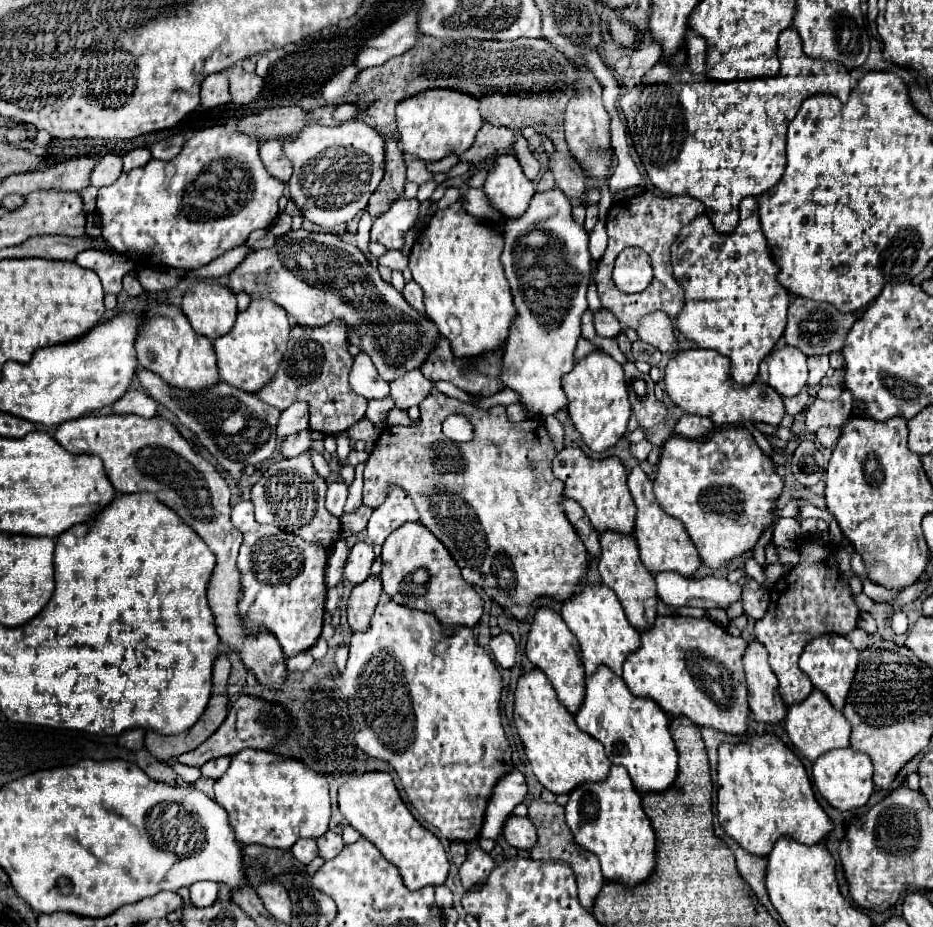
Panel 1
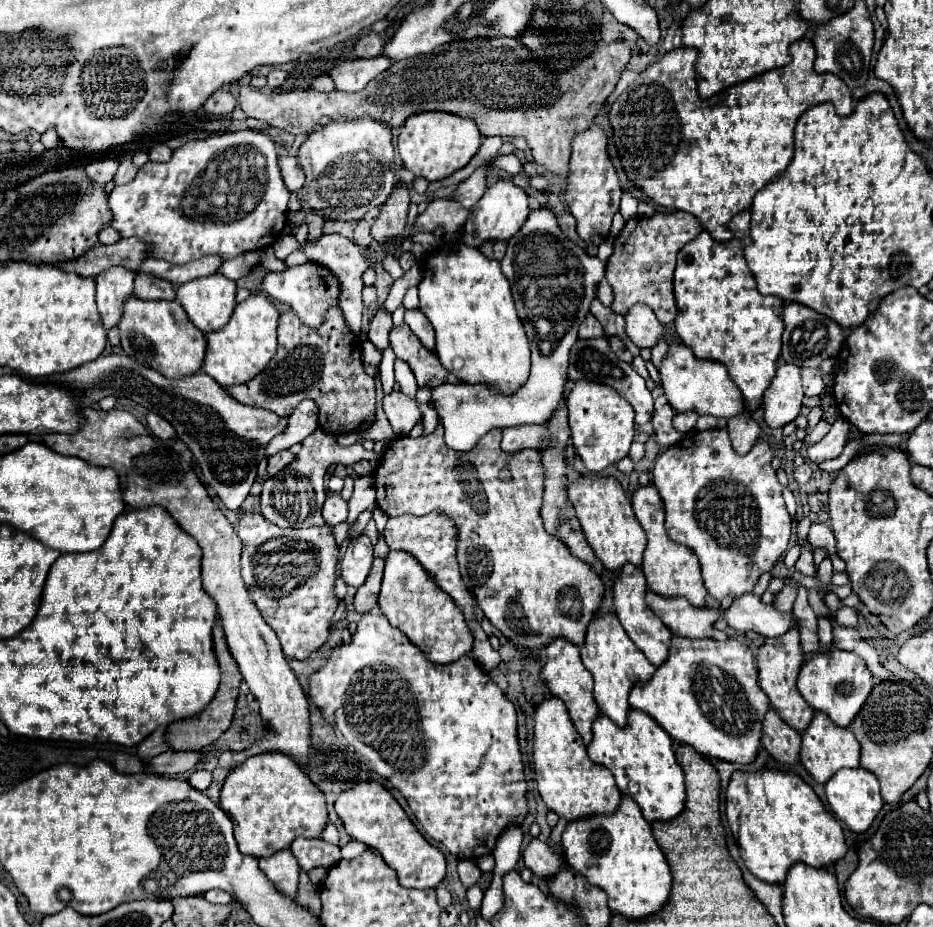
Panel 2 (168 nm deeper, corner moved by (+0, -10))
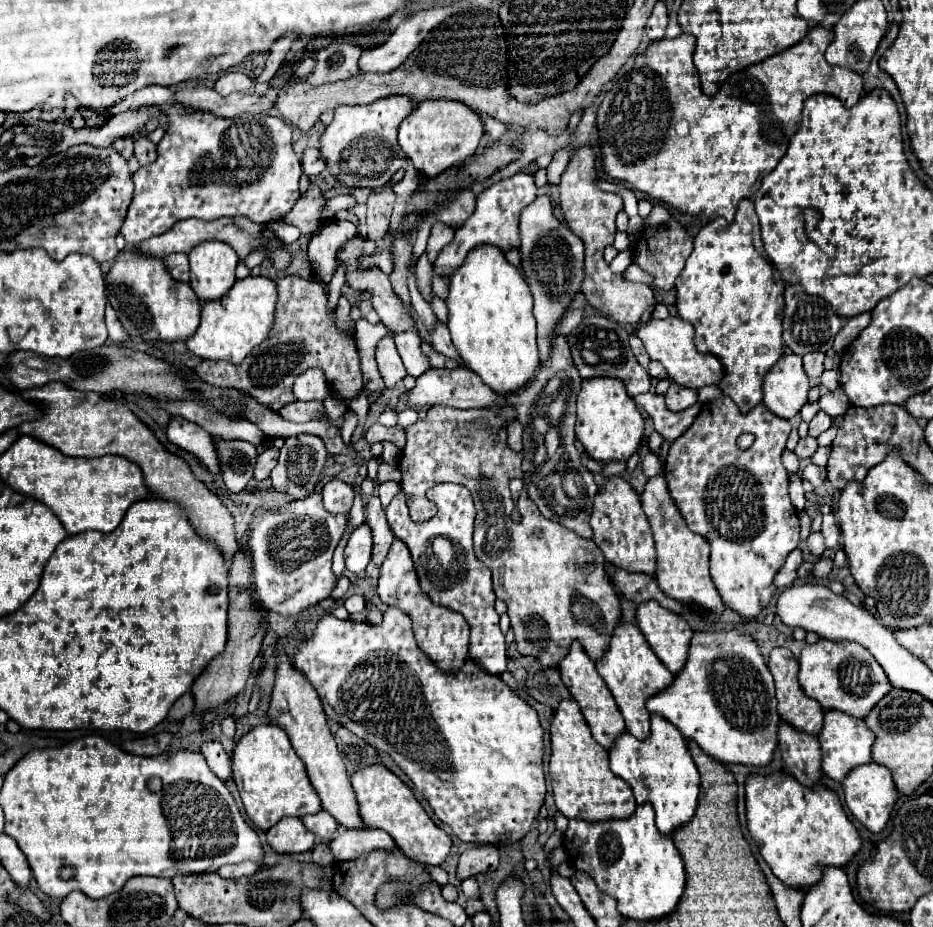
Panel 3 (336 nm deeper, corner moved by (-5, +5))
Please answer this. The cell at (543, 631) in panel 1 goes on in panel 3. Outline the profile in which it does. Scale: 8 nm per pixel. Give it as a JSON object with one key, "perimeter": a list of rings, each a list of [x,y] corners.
{"perimeter":[[[574,641],[570,645],[570,651],[568,655],[564,655],[558,663],[558,671],[560,671],[560,677],[562,677],[562,683],[566,685],[566,689],[570,691],[570,695],[578,701],[580,709],[582,709],[582,715],[586,717],[586,723],[594,735],[594,739],[604,747],[604,749],[610,749],[614,739],[624,731],[624,719],[620,715],[620,709],[618,705],[614,703],[614,697],[610,695],[608,687],[604,685],[602,677],[598,675],[596,671],[596,665],[594,661],[588,657],[588,653],[584,653],[580,641]]]}

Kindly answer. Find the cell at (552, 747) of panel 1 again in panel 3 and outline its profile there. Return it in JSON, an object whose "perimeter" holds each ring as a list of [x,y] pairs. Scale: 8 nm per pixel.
{"perimeter":[[[568,697],[562,699],[552,715],[550,723],[550,783],[554,791],[556,807],[568,819],[578,817],[584,821],[602,821],[602,819],[622,819],[632,815],[636,801],[632,797],[630,785],[616,777],[608,767],[608,751],[602,745],[596,745],[586,719],[578,703]]]}

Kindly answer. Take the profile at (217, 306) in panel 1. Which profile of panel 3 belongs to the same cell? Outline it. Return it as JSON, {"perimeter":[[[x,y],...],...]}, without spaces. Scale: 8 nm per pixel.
{"perimeter":[[[206,241],[190,251],[190,287],[204,301],[220,301],[236,283],[238,255],[228,243]]]}

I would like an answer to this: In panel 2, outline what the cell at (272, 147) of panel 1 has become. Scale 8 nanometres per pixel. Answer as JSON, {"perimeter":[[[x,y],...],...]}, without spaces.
{"perimeter":[[[283,156],[283,158],[279,158],[279,166],[283,172],[283,182],[287,184],[287,190],[289,192],[301,190],[303,182],[305,182],[305,174],[303,174],[303,168],[299,166],[299,160],[291,158],[291,156]]]}

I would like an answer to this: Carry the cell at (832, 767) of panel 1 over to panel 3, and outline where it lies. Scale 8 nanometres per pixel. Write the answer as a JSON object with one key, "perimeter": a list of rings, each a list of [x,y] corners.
{"perimeter":[[[878,763],[858,765],[856,769],[848,771],[842,785],[844,785],[844,795],[846,795],[846,805],[852,811],[852,815],[870,831],[880,833],[886,827],[886,821],[888,821],[894,801],[896,801],[896,787],[894,787],[894,781],[892,781],[892,775],[888,773],[888,769]]]}

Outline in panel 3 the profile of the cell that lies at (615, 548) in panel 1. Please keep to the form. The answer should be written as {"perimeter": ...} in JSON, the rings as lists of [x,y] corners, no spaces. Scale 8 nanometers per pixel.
{"perimeter":[[[646,601],[636,609],[636,621],[658,659],[672,671],[680,671],[686,663],[692,627],[684,617],[664,609],[656,601]]]}

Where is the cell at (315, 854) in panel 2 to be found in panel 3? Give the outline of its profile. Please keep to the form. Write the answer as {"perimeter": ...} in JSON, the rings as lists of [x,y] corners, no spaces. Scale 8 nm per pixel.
{"perimeter":[[[326,811],[302,817],[302,823],[304,823],[306,829],[310,829],[310,833],[320,837],[322,841],[330,841],[336,835],[336,829],[338,829],[336,819],[330,813],[326,813]]]}

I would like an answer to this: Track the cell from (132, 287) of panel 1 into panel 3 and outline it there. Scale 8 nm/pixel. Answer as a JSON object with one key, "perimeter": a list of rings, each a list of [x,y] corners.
{"perimeter":[[[172,253],[172,255],[164,257],[164,265],[166,265],[166,271],[168,271],[176,281],[188,281],[188,279],[190,279],[188,255],[184,255],[184,253]]]}

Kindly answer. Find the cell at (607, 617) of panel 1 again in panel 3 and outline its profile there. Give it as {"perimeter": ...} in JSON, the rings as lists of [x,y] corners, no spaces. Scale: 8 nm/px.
{"perimeter":[[[620,621],[616,625],[612,639],[610,639],[610,645],[608,645],[606,653],[596,661],[596,667],[598,667],[598,673],[602,675],[606,687],[610,689],[620,713],[624,715],[626,729],[634,737],[646,739],[648,733],[650,733],[650,713],[648,713],[644,701],[650,695],[654,695],[656,691],[668,687],[670,681],[672,681],[672,673],[652,653],[650,645],[644,639],[644,635],[640,633],[640,629],[634,623],[628,623],[628,621]]]}

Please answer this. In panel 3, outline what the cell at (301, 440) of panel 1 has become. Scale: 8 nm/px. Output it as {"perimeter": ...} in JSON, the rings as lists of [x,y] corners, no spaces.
{"perimeter":[[[268,447],[260,457],[258,463],[254,467],[254,479],[266,479],[270,475],[270,471],[276,467],[278,461],[278,449],[276,447]]]}

